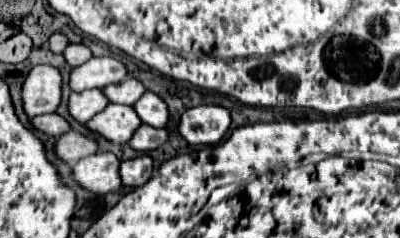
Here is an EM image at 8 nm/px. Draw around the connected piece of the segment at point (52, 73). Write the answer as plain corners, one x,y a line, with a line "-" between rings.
35,65
21,89
23,111
29,117
53,113
61,103
61,75
51,65

